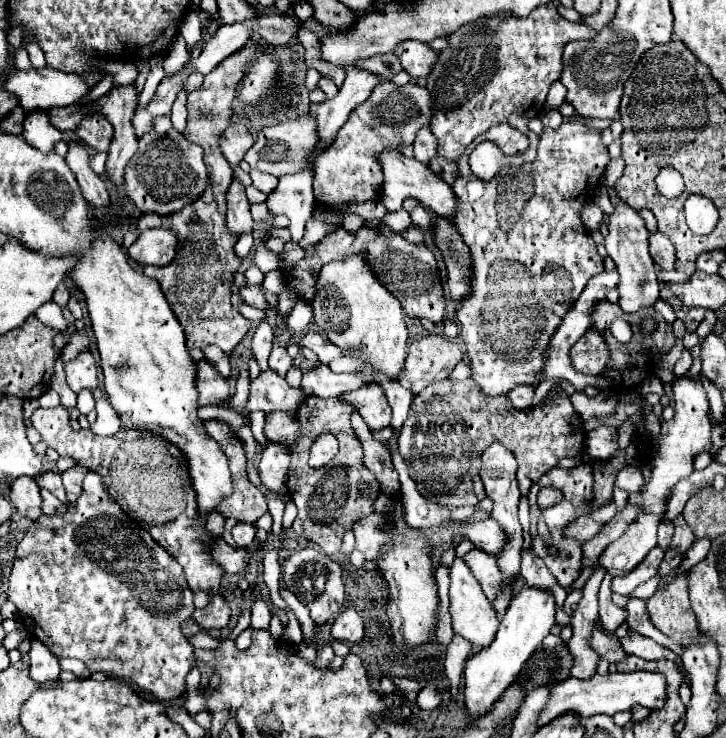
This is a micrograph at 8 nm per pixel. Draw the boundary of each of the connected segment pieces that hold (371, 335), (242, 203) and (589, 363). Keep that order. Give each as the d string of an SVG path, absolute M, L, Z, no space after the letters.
M350 254L344 260L326 264L316 280L316 294L312 298L314 320L326 338L340 348L362 348L362 356L370 366L364 374L370 380L372 370L382 370L386 376L396 378L406 358L408 328L396 296L392 296L372 270L366 254Z
M240 182L230 184L230 192L226 192L228 200L228 212L226 212L226 226L234 236L252 234L254 232L254 220L250 216L250 204L244 194L244 186Z
M590 328L570 350L574 368L582 374L600 374L610 360L610 348L596 328Z

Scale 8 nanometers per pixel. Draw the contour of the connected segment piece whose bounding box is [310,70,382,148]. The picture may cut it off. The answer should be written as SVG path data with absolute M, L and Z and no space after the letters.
M354 70L348 72L336 98L326 100L322 104L310 104L310 112L318 116L318 136L320 136L318 148L326 148L334 140L338 128L348 120L348 114L360 102L364 102L374 90L374 86L378 86L380 82L382 78L374 72Z

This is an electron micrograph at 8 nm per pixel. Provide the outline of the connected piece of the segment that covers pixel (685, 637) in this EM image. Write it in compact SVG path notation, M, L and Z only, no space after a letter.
M688 572L678 574L668 584L660 578L658 590L646 598L650 622L682 648L700 638L694 612L688 602Z

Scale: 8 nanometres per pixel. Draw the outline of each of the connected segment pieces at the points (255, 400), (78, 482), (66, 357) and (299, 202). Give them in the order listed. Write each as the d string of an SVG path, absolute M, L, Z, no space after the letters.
M268 368L268 370L262 370L258 374L258 378L252 380L246 410L250 410L250 412L284 410L284 412L296 414L304 398L306 398L304 388L292 388L284 380L284 376L280 376L276 370Z
M74 466L66 472L62 472L62 482L64 482L64 488L66 488L66 496L68 496L68 502L74 504L82 492L82 480L86 476L86 468L84 466Z
M76 330L68 342L68 346L62 350L62 362L68 364L70 360L74 360L82 350L88 350L90 346L90 338L86 334L86 330Z
M302 170L294 176L280 176L278 186L266 198L268 212L272 216L288 216L292 240L300 242L304 236L304 226L314 212L312 196L312 176L310 170Z

